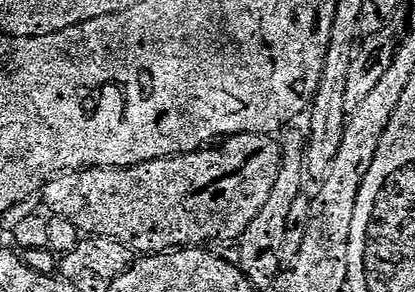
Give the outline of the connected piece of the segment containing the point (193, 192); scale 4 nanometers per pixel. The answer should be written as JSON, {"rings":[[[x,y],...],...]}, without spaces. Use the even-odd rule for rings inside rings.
{"rings":[[[229,135],[219,145],[209,145],[199,151],[192,151],[188,155],[171,155],[165,159],[155,159],[139,163],[133,167],[90,167],[83,171],[70,171],[61,173],[48,180],[42,188],[44,203],[53,211],[57,220],[74,225],[85,236],[95,237],[97,239],[113,239],[122,245],[126,245],[133,253],[139,253],[141,256],[158,255],[183,249],[186,247],[195,247],[197,245],[212,245],[215,239],[221,239],[228,243],[239,240],[244,234],[246,225],[250,225],[258,217],[258,213],[266,205],[270,193],[276,188],[278,181],[278,169],[281,164],[282,155],[276,144],[275,138],[270,135]]]}

